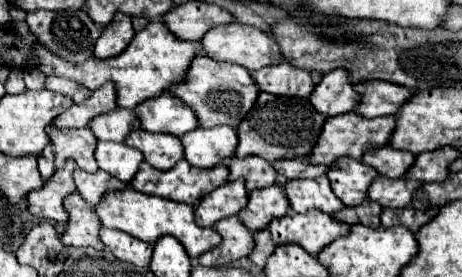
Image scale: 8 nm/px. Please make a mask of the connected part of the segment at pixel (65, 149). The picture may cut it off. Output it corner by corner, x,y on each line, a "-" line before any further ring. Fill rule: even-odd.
50,124
46,132
52,140
52,148
56,154
56,168
62,168
68,158
74,158
82,170
86,172
98,170
98,164
94,158
94,148
98,140
90,128
66,130
66,128
56,128
54,124

